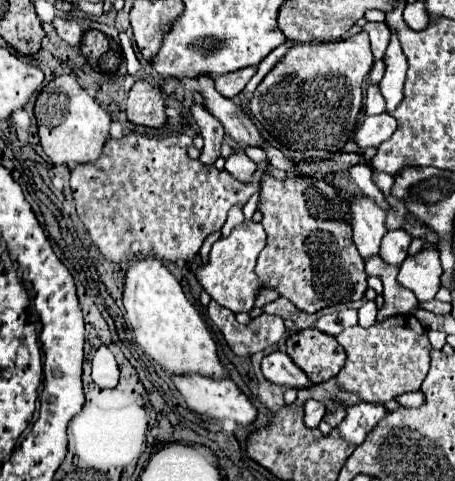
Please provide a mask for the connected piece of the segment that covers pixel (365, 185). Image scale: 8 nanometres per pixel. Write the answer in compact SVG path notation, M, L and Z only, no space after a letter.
M356 164L356 166L350 168L350 176L352 176L352 180L358 184L358 188L360 188L364 194L372 196L384 210L388 210L388 204L384 202L380 190L378 190L378 188L372 184L372 180L370 180L370 176L372 176L370 166L366 166L366 164Z

